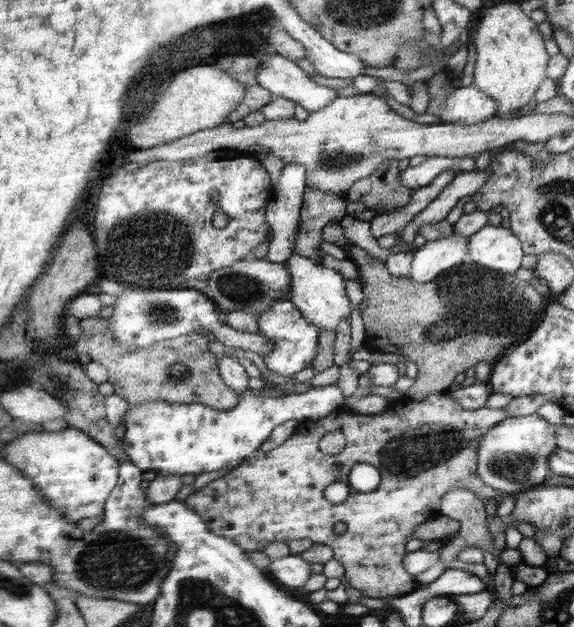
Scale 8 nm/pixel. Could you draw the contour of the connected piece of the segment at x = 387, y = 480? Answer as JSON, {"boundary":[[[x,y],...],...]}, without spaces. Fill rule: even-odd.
{"boundary":[[[446,391],[435,393],[431,396],[427,396],[421,401],[415,400],[415,399],[408,399],[407,401],[404,400],[404,402],[401,405],[399,405],[399,403],[395,403],[395,405],[397,405],[397,407],[391,407],[391,409],[386,409],[383,413],[380,413],[377,415],[359,415],[359,414],[354,414],[353,412],[346,411],[345,409],[342,409],[340,411],[331,412],[329,415],[327,415],[327,417],[324,417],[324,418],[321,418],[318,420],[307,419],[307,420],[300,421],[299,424],[297,425],[296,429],[292,433],[292,435],[283,444],[279,445],[278,447],[275,447],[275,449],[273,449],[272,451],[265,452],[262,450],[257,450],[256,452],[251,453],[251,455],[248,455],[247,459],[241,461],[241,463],[237,467],[234,467],[231,471],[227,471],[226,474],[224,475],[224,477],[215,479],[215,481],[210,481],[208,483],[208,485],[205,485],[205,487],[201,487],[201,489],[193,491],[193,493],[189,494],[188,497],[186,499],[184,499],[184,501],[186,504],[189,504],[191,507],[193,507],[195,509],[195,511],[202,518],[204,518],[204,520],[206,521],[206,524],[209,525],[209,529],[211,529],[213,533],[216,533],[216,534],[220,535],[221,537],[226,537],[226,538],[233,540],[234,542],[237,542],[239,545],[241,545],[241,547],[243,549],[249,550],[249,552],[255,552],[255,551],[263,552],[266,549],[266,547],[268,547],[269,543],[272,543],[275,541],[287,543],[288,541],[291,541],[292,539],[311,539],[313,544],[314,543],[327,544],[333,548],[333,552],[335,554],[336,560],[339,561],[339,563],[341,563],[341,565],[343,565],[343,567],[345,567],[344,576],[347,579],[347,581],[349,582],[351,589],[359,590],[359,592],[361,592],[361,594],[362,594],[362,597],[367,596],[369,598],[387,598],[387,597],[405,596],[407,593],[413,592],[414,590],[416,590],[416,587],[417,587],[417,582],[414,580],[414,577],[411,574],[407,573],[407,571],[405,571],[405,569],[404,569],[403,562],[404,562],[405,554],[407,554],[407,551],[405,550],[405,544],[409,540],[414,538],[415,528],[418,525],[421,525],[421,523],[425,523],[428,519],[436,518],[437,516],[440,515],[439,508],[441,507],[442,497],[445,494],[449,493],[449,491],[451,491],[451,489],[453,489],[454,487],[457,487],[458,485],[462,485],[462,487],[464,487],[465,489],[468,489],[469,491],[471,491],[471,493],[474,493],[481,501],[484,502],[484,504],[485,504],[485,502],[489,501],[489,499],[492,499],[492,500],[496,501],[497,503],[499,503],[502,500],[502,498],[505,496],[505,493],[502,492],[500,489],[490,486],[487,482],[484,482],[481,478],[479,478],[479,476],[477,476],[477,456],[476,455],[477,455],[477,448],[479,445],[479,440],[481,439],[481,437],[483,437],[483,435],[485,435],[485,433],[487,433],[487,431],[489,431],[489,429],[493,429],[495,425],[497,425],[498,423],[501,423],[505,419],[508,419],[509,417],[508,417],[508,411],[505,408],[491,408],[491,407],[483,406],[483,407],[480,407],[479,409],[465,409],[451,394],[449,394],[449,392],[446,392]],[[337,430],[339,430],[339,431],[341,431],[341,433],[345,434],[345,437],[346,437],[345,449],[343,451],[341,451],[341,453],[338,453],[337,455],[327,455],[326,453],[321,452],[319,449],[319,444],[318,444],[320,437],[323,437],[323,435],[325,435],[326,433],[329,433],[332,431],[337,431]],[[334,463],[339,463],[339,465],[342,465],[341,476],[333,476],[333,474],[331,474],[330,469]],[[358,463],[368,463],[369,465],[373,465],[373,467],[376,467],[377,469],[379,469],[380,472],[382,472],[382,480],[381,480],[381,483],[379,484],[379,487],[377,487],[377,489],[374,489],[373,491],[370,491],[369,493],[359,493],[359,491],[355,491],[355,489],[353,489],[351,487],[351,485],[348,485],[348,471],[354,465],[357,465]],[[336,481],[345,483],[345,485],[348,485],[348,487],[349,487],[348,498],[346,498],[340,504],[331,503],[331,501],[329,501],[329,499],[326,499],[325,495],[323,494],[323,491],[325,491],[325,487],[327,487],[328,485],[331,485],[331,483],[335,483]],[[335,523],[345,523],[345,525],[347,525],[347,530],[343,534],[336,535],[333,532],[333,527],[335,527]]]}

